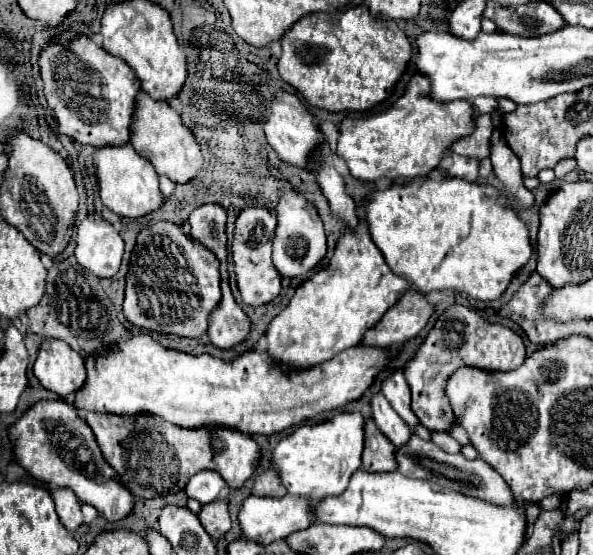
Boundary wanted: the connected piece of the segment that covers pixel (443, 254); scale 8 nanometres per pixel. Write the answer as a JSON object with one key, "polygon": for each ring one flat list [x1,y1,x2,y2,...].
{"polygon":[[422,178,408,184,394,184,388,190,376,190,364,206,364,220,392,272,406,278,422,294,430,290,454,290,484,302,498,300,512,274,528,262,532,252,528,230,511,206,508,194,462,178]]}

